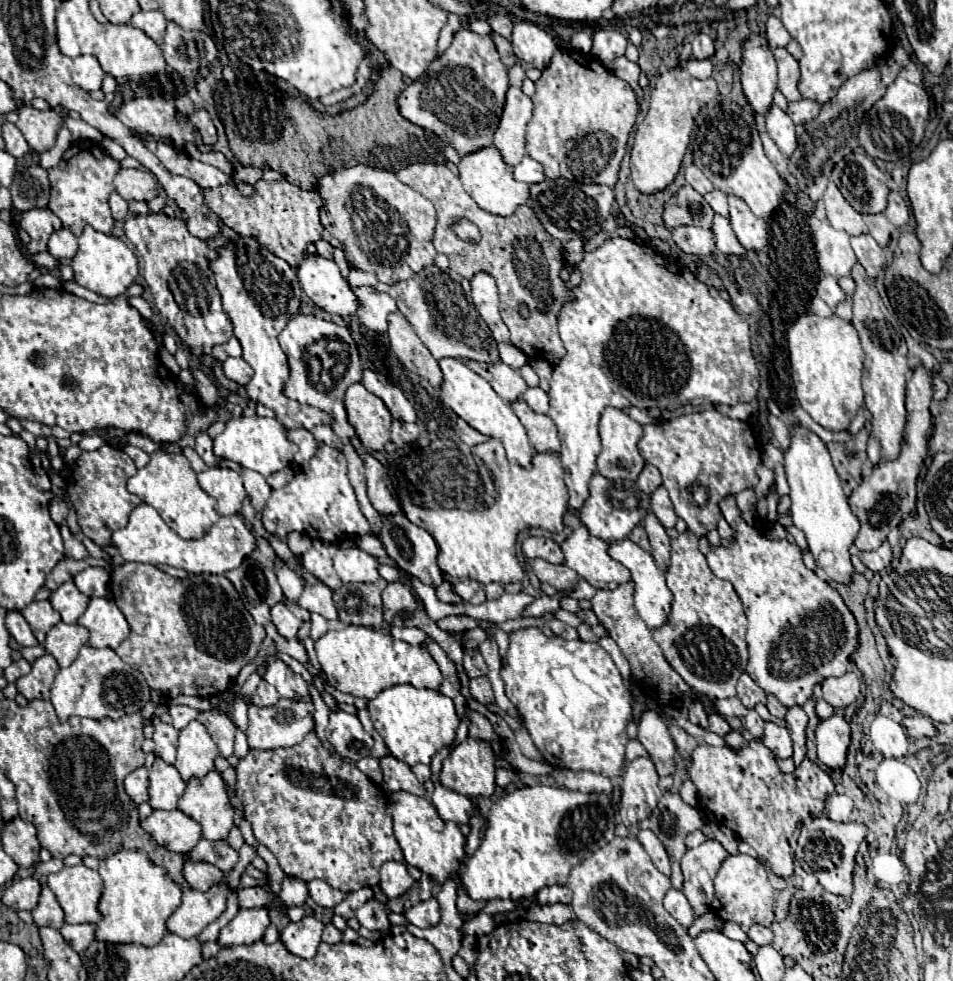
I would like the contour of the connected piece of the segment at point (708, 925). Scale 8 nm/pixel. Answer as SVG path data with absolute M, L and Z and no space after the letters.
M708 912L708 914L694 920L694 924L688 928L688 934L692 938L696 938L704 930L722 930L722 926L724 926L724 920L720 916L716 916L714 912Z

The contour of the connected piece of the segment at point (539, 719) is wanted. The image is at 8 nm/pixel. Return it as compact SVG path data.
M524 628L510 634L508 664L502 668L506 696L518 708L522 724L528 728L536 748L554 768L588 770L618 780L624 766L624 746L628 742L626 726L632 718L632 696L626 690L612 658L594 642L546 638L540 628Z

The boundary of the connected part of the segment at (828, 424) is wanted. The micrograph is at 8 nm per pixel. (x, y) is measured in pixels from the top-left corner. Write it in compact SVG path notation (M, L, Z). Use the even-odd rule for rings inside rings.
M804 314L788 330L788 348L790 374L800 406L820 426L832 432L846 430L854 420L858 408L864 404L862 392L864 352L854 326L844 322L836 314L832 318Z

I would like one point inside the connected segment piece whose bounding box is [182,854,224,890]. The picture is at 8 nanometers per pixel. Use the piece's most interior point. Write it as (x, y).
(200, 875)

